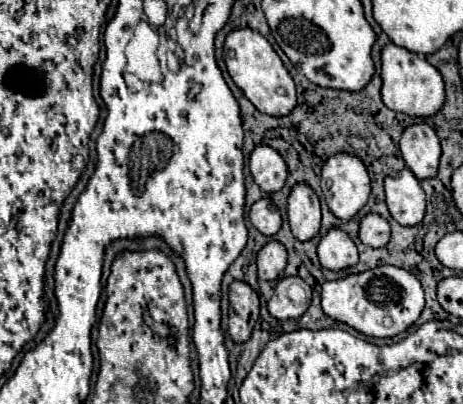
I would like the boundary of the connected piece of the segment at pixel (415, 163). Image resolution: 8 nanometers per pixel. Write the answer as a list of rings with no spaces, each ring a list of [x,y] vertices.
[[[427,123],[409,125],[401,135],[399,149],[407,167],[415,173],[417,179],[433,177],[437,173],[441,145],[435,135],[435,129]]]

